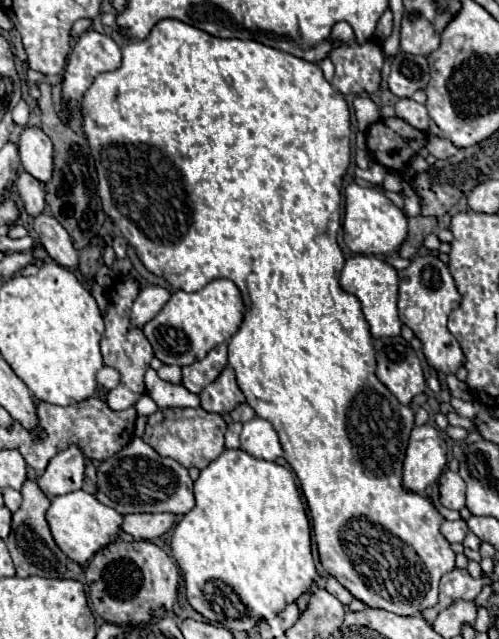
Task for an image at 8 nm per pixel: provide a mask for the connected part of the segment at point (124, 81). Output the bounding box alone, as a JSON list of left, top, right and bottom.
[83,18,455,616]

